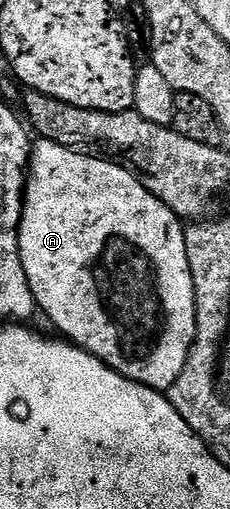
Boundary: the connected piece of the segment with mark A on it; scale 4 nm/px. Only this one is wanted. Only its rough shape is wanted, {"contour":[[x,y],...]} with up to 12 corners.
{"contour":[[30,154],[35,306],[168,391],[194,341],[183,222],[112,161]]}

